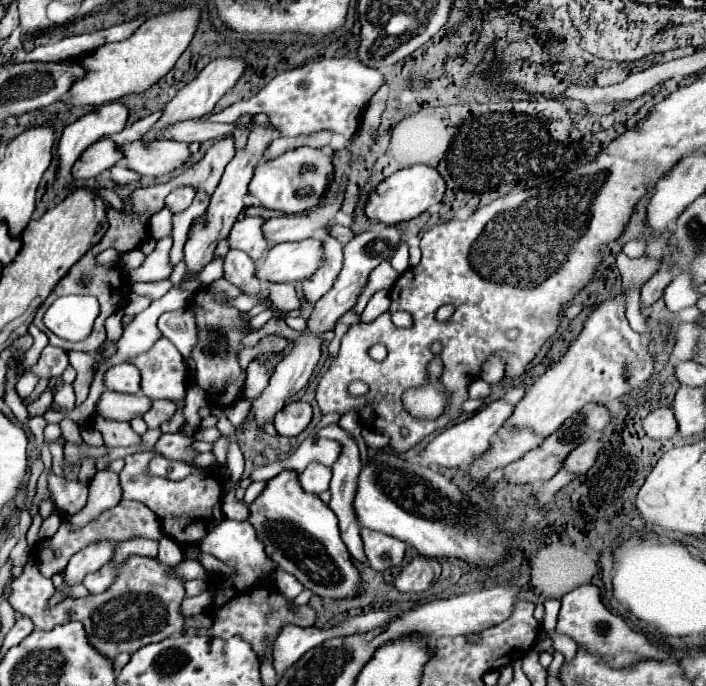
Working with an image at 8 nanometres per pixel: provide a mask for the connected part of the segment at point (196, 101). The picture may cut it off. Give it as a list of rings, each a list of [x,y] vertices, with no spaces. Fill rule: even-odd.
[[[234,57],[216,59],[216,61],[208,63],[208,65],[198,73],[198,77],[196,77],[192,83],[188,83],[184,89],[180,89],[180,91],[176,93],[176,97],[164,107],[162,117],[160,117],[160,119],[152,125],[152,129],[142,137],[142,143],[158,141],[158,139],[162,137],[162,133],[164,133],[168,127],[172,127],[174,123],[178,123],[178,121],[200,119],[200,117],[204,117],[204,115],[210,115],[212,109],[214,109],[214,105],[222,99],[222,95],[228,93],[228,91],[234,87],[234,83],[240,79],[240,75],[244,73],[244,67],[246,67],[244,61],[242,61],[242,59],[234,59]]]

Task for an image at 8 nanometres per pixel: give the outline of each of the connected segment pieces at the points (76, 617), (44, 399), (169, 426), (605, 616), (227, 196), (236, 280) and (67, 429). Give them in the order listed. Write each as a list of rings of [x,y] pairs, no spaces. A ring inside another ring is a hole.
[[[28,557],[24,571],[12,583],[10,605],[28,615],[36,629],[50,631],[56,625],[66,621],[80,621],[84,625],[86,637],[92,647],[108,659],[114,659],[118,653],[134,653],[144,645],[158,643],[172,633],[180,633],[184,625],[184,617],[180,615],[180,603],[184,599],[184,581],[170,577],[168,567],[160,565],[156,559],[146,557],[130,557],[118,569],[116,581],[100,595],[88,595],[82,599],[66,599],[58,607],[46,611],[46,599],[54,593],[50,579],[42,577],[32,557]]]
[[[51,378],[47,389],[40,395],[40,397],[38,397],[36,401],[32,401],[30,405],[26,405],[26,409],[28,409],[28,417],[34,417],[34,415],[44,415],[44,413],[50,409],[53,399],[52,390],[56,383],[57,379]]]
[[[178,401],[176,405],[178,405],[178,411],[176,411],[176,415],[174,415],[170,421],[166,421],[166,423],[162,425],[162,433],[172,433],[172,431],[178,431],[178,429],[182,427],[182,423],[184,423],[184,415],[182,415],[184,401]]]
[[[582,585],[582,587],[578,587],[572,593],[568,593],[568,595],[562,597],[562,609],[560,609],[560,615],[558,615],[556,633],[572,637],[588,653],[610,657],[608,665],[614,667],[614,669],[630,667],[632,663],[636,663],[640,659],[672,661],[672,655],[668,651],[660,649],[654,643],[650,643],[646,639],[646,635],[632,631],[622,617],[610,613],[604,607],[604,603],[600,601],[600,589],[594,587],[594,585]],[[616,635],[620,635],[620,637],[616,637]]]
[[[258,127],[258,131],[252,131],[250,137],[248,137],[248,145],[238,151],[234,155],[234,159],[228,163],[224,175],[222,175],[222,181],[218,185],[218,189],[214,191],[214,195],[210,197],[210,205],[208,209],[204,211],[204,215],[196,217],[192,221],[192,227],[190,227],[190,233],[188,233],[188,241],[184,245],[184,257],[186,257],[186,265],[188,265],[188,271],[192,273],[190,279],[194,275],[198,275],[210,261],[212,261],[212,255],[214,255],[214,249],[218,245],[218,241],[226,239],[226,235],[230,233],[232,225],[236,223],[240,211],[244,209],[244,195],[248,193],[248,183],[254,175],[254,167],[262,161],[262,155],[266,151],[266,147],[270,145],[272,137],[270,137],[270,131],[266,131],[266,127]]]
[[[228,251],[224,259],[224,279],[242,289],[244,295],[260,293],[260,279],[256,277],[256,267],[244,251]]]
[[[64,419],[64,421],[60,421],[60,427],[62,427],[62,437],[68,443],[82,443],[82,439],[78,437],[78,431],[80,431],[78,423],[74,423],[70,419]]]

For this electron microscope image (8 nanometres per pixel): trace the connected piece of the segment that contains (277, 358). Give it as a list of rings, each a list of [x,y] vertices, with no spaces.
[[[280,351],[280,353],[264,353],[264,355],[260,355],[260,357],[256,357],[254,361],[258,361],[258,363],[262,363],[268,371],[270,371],[270,375],[274,373],[274,369],[276,369],[276,365],[280,363],[284,359],[284,353]]]

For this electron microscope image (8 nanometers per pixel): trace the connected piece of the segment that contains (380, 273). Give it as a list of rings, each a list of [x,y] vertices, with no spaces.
[[[382,261],[382,263],[378,265],[378,269],[370,275],[368,285],[364,287],[364,291],[362,291],[360,299],[358,299],[358,303],[354,305],[354,311],[362,313],[364,307],[366,307],[366,303],[370,301],[370,297],[372,297],[376,291],[380,291],[380,289],[390,289],[390,287],[394,285],[396,277],[398,277],[398,273],[392,269],[390,261]]]

